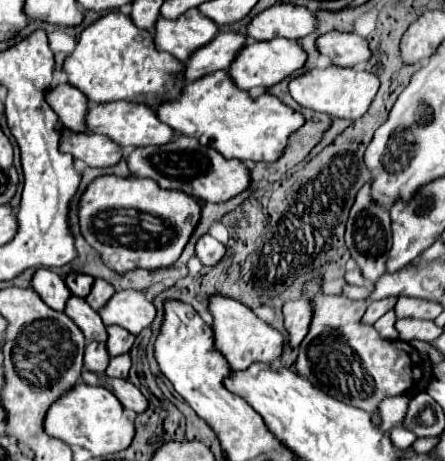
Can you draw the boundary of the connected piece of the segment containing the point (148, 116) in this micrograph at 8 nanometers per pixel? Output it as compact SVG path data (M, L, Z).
M114 102L114 104L92 104L88 114L88 130L94 134L104 134L112 142L118 142L124 148L142 148L142 146L164 146L172 142L174 130L158 120L156 112L150 106L138 102Z

